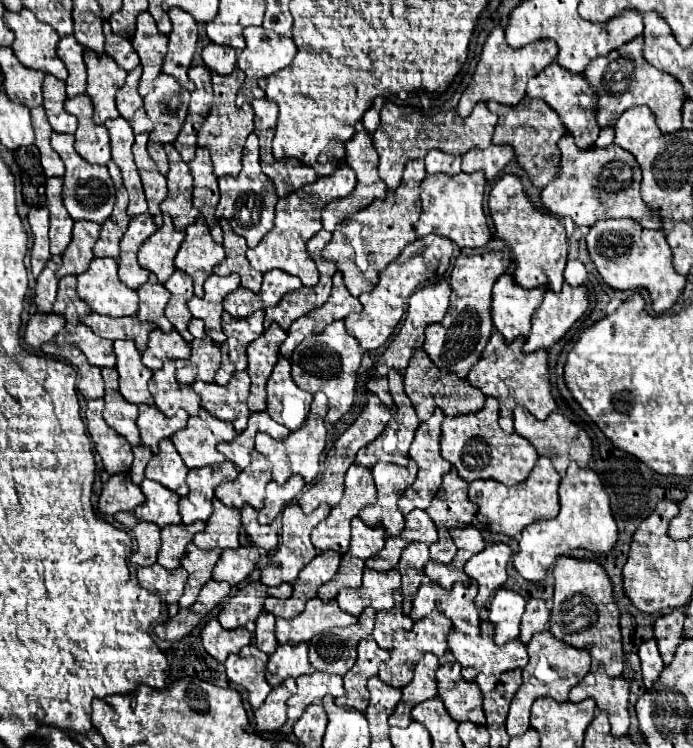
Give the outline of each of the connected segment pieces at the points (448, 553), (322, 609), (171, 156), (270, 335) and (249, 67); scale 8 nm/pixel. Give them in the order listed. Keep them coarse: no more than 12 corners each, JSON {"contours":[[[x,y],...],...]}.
{"contours":[[[452,539],[430,545],[430,559],[450,563],[456,555]],[[318,597],[302,615],[276,621],[278,643],[308,643],[356,617],[346,615],[336,601]],[[172,145],[168,197],[160,209],[182,231],[200,217],[192,205],[192,175]],[[270,325],[248,347],[248,407],[266,411],[266,381],[286,333]],[[246,27],[238,69],[264,79],[296,55],[290,37]]]}

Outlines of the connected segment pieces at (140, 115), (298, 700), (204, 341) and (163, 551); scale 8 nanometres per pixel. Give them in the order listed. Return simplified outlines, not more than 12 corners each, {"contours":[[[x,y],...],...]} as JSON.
{"contours":[[[142,67],[128,73],[116,93],[120,117],[134,133],[150,133],[152,123],[138,95]],[[312,673],[296,679],[288,705],[306,709],[324,695],[344,695],[342,677]],[[200,319],[188,323],[194,335],[190,363],[198,379],[212,383],[220,347],[210,343]],[[204,523],[170,525],[160,531],[158,565],[180,567],[186,545]]]}

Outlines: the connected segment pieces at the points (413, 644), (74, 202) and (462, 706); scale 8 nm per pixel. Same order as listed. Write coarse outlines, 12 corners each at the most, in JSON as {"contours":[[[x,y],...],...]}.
{"contours":[[[430,615],[394,635],[390,659],[378,677],[406,687],[426,653],[442,657],[452,629]],[[52,133],[66,165],[62,199],[74,221],[102,225],[116,189],[104,165],[76,155],[72,135]],[[442,665],[438,695],[454,721],[486,725],[480,687]]]}

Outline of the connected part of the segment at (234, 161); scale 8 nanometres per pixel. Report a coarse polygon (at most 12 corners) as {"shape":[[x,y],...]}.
{"shape":[[248,103],[212,105],[198,131],[216,177],[238,175],[254,131]]}

